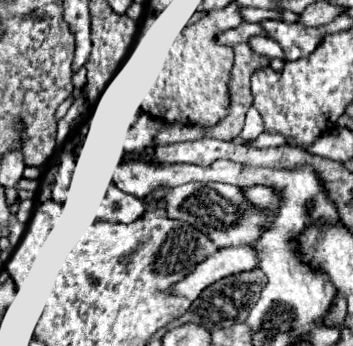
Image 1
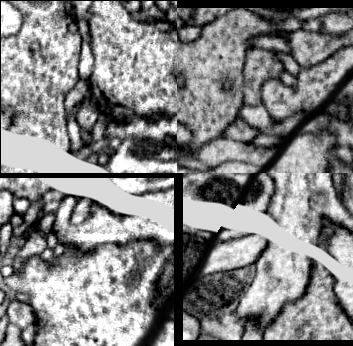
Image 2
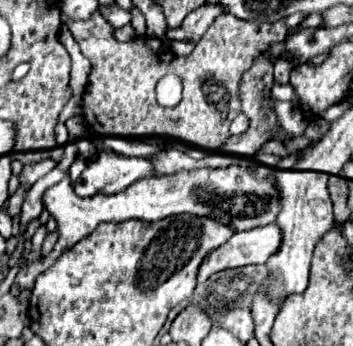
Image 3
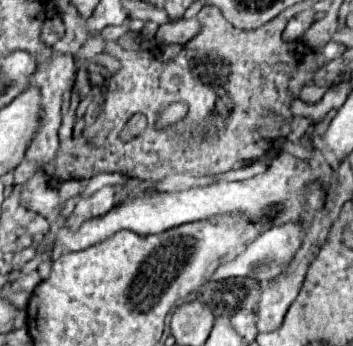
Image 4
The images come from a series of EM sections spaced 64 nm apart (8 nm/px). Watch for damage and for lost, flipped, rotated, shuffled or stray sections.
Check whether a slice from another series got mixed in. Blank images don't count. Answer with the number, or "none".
none

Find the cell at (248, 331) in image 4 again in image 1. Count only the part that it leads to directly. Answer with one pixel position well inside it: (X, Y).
(239, 338)

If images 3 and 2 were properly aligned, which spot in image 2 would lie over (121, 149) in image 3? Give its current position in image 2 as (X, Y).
(134, 158)

